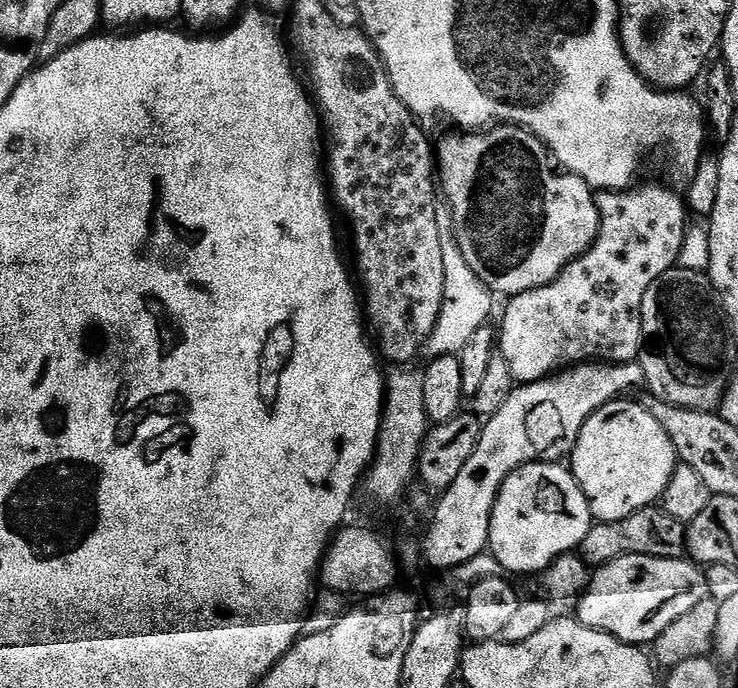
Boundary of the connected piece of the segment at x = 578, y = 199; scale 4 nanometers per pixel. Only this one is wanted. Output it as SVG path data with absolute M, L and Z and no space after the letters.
M500 122L491 130L464 130L456 135L460 136L448 136L441 142L435 159L438 161L438 188L444 191L444 200L452 215L450 235L466 260L466 266L470 266L484 284L497 284L511 290L527 290L550 280L585 247L593 233L598 218L593 189L582 176L563 170L547 172L540 161L546 156L545 145L518 124Z

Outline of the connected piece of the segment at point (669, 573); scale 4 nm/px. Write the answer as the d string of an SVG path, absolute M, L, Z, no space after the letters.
M633 551L613 555L593 576L591 573L586 587L579 593L580 601L576 604L575 619L587 628L596 628L600 632L608 632L620 640L631 641L635 632L643 633L645 631L648 621L651 620L654 613L662 610L662 606L666 606L668 602L693 587L692 579L698 576L697 565L691 559L683 559L675 560L672 554L649 554Z

